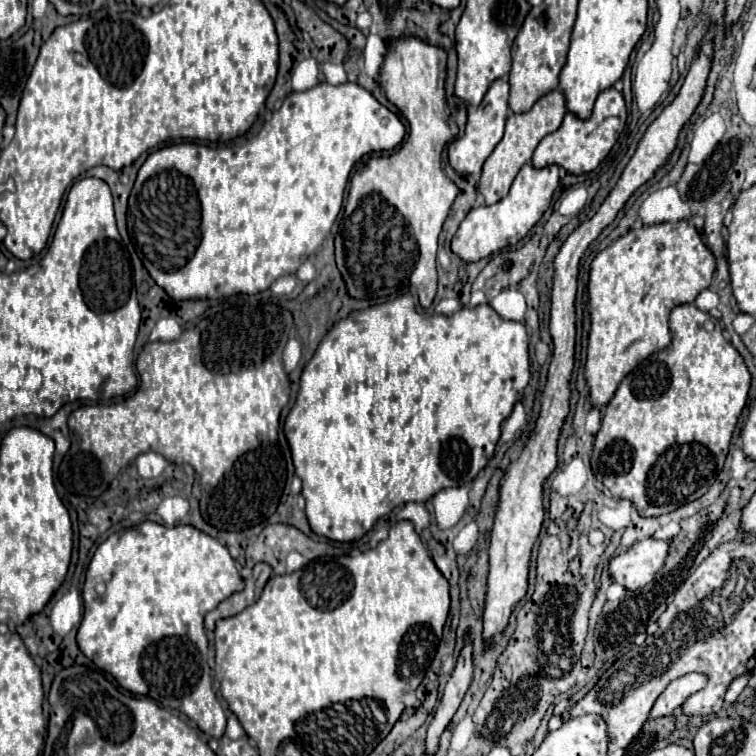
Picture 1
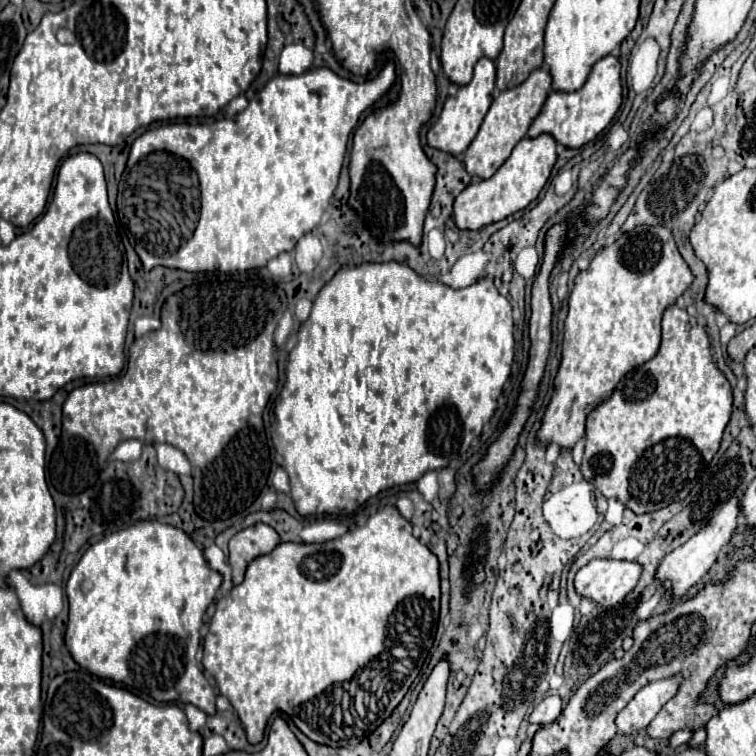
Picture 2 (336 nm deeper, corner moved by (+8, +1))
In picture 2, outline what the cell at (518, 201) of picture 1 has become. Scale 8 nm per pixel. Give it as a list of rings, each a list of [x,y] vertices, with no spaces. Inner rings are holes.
[[[540,134],[536,138],[522,138],[510,158],[494,172],[492,178],[480,180],[466,186],[454,200],[454,222],[462,230],[480,230],[492,222],[504,220],[506,216],[526,208],[532,200],[538,198],[546,180],[550,178],[552,166],[556,162],[556,140],[550,134]]]

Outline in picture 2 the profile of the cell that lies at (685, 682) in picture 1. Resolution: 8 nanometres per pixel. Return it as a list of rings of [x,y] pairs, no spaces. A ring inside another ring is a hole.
[[[672,676],[644,686],[616,716],[618,732],[636,734],[638,730],[644,730],[660,712],[660,708],[678,692],[680,682],[682,682],[680,676]]]

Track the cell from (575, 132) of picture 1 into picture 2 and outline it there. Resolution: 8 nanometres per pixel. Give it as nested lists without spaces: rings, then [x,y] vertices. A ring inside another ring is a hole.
[[[612,54],[600,58],[586,80],[586,84],[576,92],[558,92],[552,90],[540,110],[540,114],[534,118],[528,136],[536,138],[542,132],[552,134],[560,144],[566,148],[580,148],[586,142],[594,140],[614,118],[622,104],[622,82],[620,82],[620,60]]]

